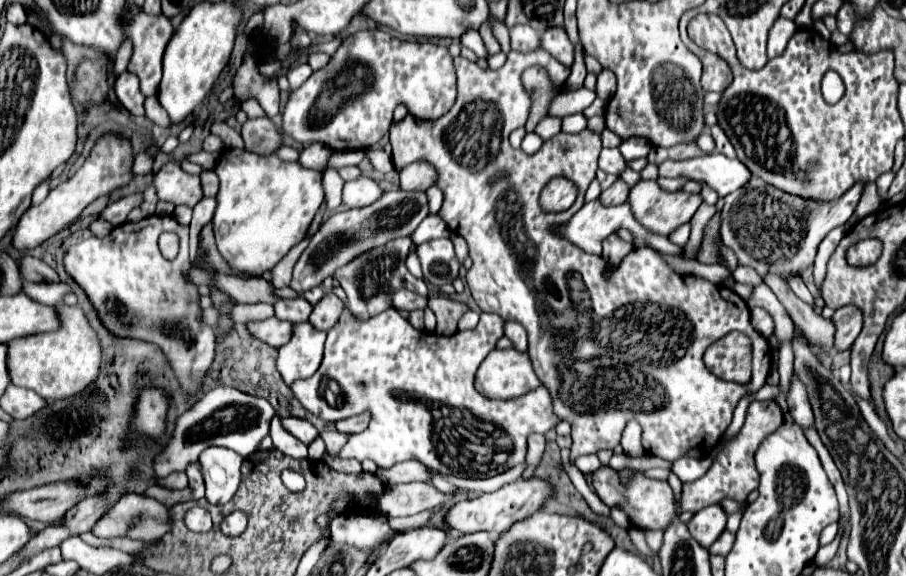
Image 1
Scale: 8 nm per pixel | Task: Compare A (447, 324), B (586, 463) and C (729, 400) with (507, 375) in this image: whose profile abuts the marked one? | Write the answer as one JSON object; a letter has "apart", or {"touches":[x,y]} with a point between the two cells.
{"A":"apart","B":"apart","C":{"touches":[533,368]}}

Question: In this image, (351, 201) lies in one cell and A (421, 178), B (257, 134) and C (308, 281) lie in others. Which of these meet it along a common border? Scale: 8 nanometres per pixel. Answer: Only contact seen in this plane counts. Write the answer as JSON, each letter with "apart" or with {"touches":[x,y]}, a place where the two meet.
{"A":"apart","B":"apart","C":{"touches":[363,206]}}

